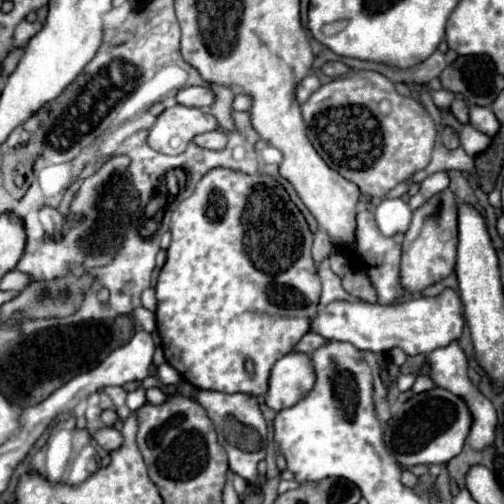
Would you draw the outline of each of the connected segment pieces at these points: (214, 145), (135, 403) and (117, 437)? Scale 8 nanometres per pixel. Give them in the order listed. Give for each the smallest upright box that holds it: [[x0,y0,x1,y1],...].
[[193,130,227,150],[126,388,147,411],[95,428,123,452]]

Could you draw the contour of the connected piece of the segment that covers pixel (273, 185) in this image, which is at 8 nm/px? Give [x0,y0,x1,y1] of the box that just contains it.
[155,168,321,396]

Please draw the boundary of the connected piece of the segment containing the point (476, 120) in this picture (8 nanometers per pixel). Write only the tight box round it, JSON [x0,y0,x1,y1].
[469,106,501,136]

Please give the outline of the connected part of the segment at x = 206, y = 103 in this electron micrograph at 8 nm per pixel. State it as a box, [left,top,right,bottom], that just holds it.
[177,86,215,108]

